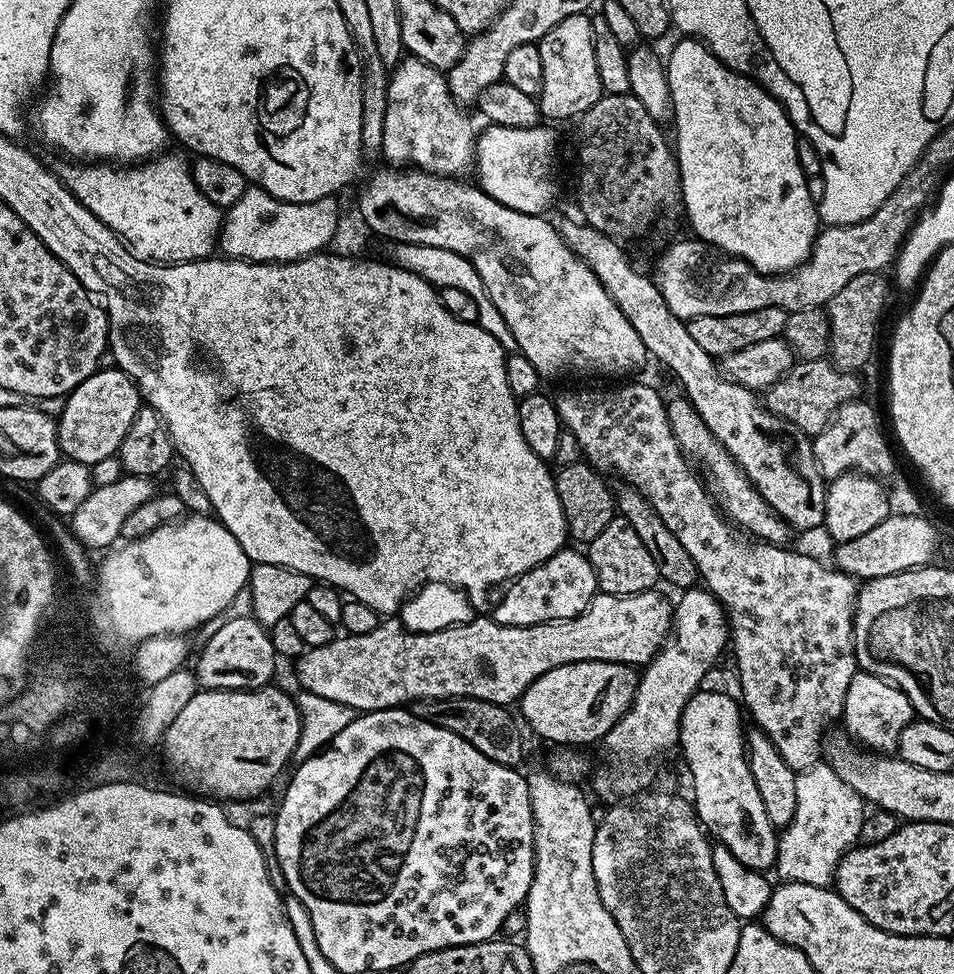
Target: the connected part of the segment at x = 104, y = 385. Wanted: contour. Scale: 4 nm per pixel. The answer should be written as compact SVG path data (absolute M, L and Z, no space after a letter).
M101 367L93 376L86 378L82 386L68 393L64 400L64 408L56 420L61 453L67 459L89 466L102 462L102 458L117 455L122 438L126 438L126 430L130 430L130 422L134 422L141 407L142 397L134 381L121 368Z

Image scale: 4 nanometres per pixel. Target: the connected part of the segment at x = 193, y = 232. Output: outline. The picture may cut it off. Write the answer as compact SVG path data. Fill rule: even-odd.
M160 154L155 158L133 163L131 166L117 166L112 162L84 162L79 166L72 166L76 168L68 168L65 172L62 172L62 179L64 185L74 194L74 198L78 198L78 202L82 202L82 206L86 206L86 210L90 210L90 214L94 214L94 218L98 218L106 226L110 226L110 230L114 230L116 235L119 236L140 259L159 262L161 264L186 264L189 260L203 260L211 257L220 239L222 210L214 202L210 202L210 198L206 198L206 194L202 194L202 190L198 190L198 186L194 182L187 163L184 165L176 156L164 155L165 154Z

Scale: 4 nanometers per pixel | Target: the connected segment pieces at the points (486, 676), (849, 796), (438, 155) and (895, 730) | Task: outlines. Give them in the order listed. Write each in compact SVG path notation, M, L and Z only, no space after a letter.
M660 590L639 592L638 594L622 594L621 596L597 591L596 597L590 602L590 606L586 606L586 610L582 610L582 614L578 614L569 620L555 620L552 624L531 624L525 628L499 624L498 621L491 618L485 618L485 620L475 618L469 624L454 625L451 628L438 630L436 633L416 633L405 629L399 619L384 618L381 619L378 627L370 630L370 634L358 634L357 636L340 634L326 646L318 646L317 648L305 650L299 660L295 661L294 668L296 668L297 678L300 679L299 687L303 691L309 692L310 694L322 694L322 698L330 698L330 702L342 702L342 706L351 708L360 714L377 712L383 708L408 706L417 700L449 700L452 696L469 696L470 698L482 699L486 702L508 706L511 705L511 700L512 703L519 701L520 697L524 695L524 691L538 678L542 678L542 674L546 674L558 666L566 666L574 662L590 662L591 660L609 660L610 662L618 662L619 664L647 666L656 656L657 652L663 648L665 640L668 639L672 631L673 607L673 601L671 599L668 601L660 593Z
M826 763L810 766L796 777L798 806L794 818L778 836L774 872L784 882L802 882L829 887L835 881L836 868L845 852L861 839L866 801Z
M408 56L401 59L400 63L396 65L394 71L391 73L388 82L388 101L386 102L386 118L384 119L384 146L382 149L382 156L385 156L387 163L392 166L411 166L416 170L423 170L429 174L435 174L445 178L459 177L459 172L464 172L473 167L474 164L474 145L478 135L477 129L472 129L472 124L463 116L461 105L458 103L452 91L448 88L447 75L441 69L430 66L426 62L422 62L416 56Z
M857 671L854 678L850 678L850 686L846 690L846 702L844 703L844 714L842 717L843 731L851 736L857 744L881 754L892 754L900 747L900 735L906 726L914 719L912 703L902 690L898 690L888 680L878 678L869 672Z

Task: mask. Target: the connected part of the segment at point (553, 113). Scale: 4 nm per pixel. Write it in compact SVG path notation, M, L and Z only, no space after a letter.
M579 12L570 18L562 18L558 26L554 26L538 41L542 54L542 82L538 103L541 117L545 121L571 121L599 102L602 89L598 82L598 66L594 63L593 38L592 16Z

